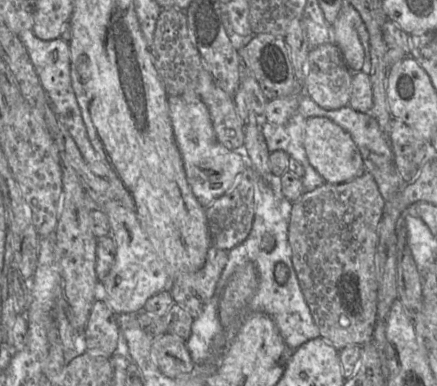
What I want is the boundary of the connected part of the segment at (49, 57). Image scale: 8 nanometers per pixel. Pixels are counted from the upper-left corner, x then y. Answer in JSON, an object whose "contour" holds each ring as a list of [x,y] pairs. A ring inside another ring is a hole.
{"contour":[[[33,30],[22,31],[19,34],[19,38],[27,49],[33,67],[59,122],[65,126],[74,140],[90,171],[98,177],[106,178],[106,167],[100,160],[88,138],[86,126],[83,122],[81,111],[72,87],[69,43],[65,42],[60,37],[49,41],[41,40],[35,36]]]}

